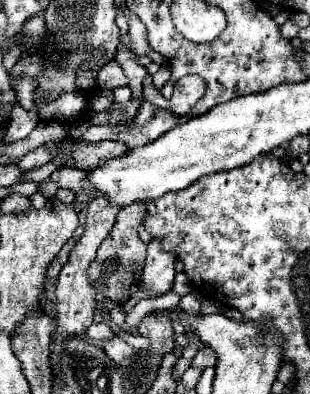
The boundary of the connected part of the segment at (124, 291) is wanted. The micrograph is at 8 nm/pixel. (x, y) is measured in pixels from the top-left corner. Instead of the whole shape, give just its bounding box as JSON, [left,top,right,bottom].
[88,203,146,305]

